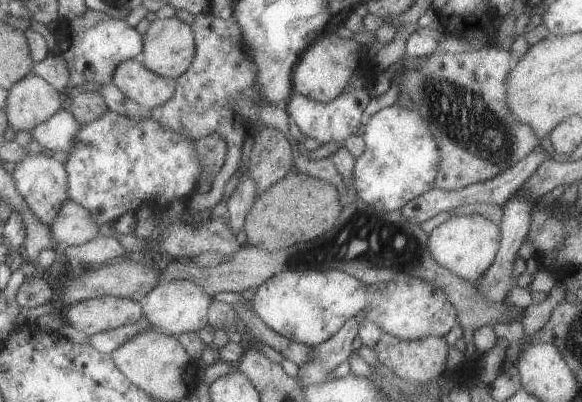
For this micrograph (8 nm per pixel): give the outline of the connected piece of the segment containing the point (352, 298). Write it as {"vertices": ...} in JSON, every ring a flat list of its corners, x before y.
{"vertices":[[283,271,258,286,255,300,251,302,251,305,273,330,289,337,296,343,316,347,318,344,324,343,332,336,335,336,349,319,361,316,362,312,368,309,367,296,369,294,367,294,367,285,365,281,345,271]]}

